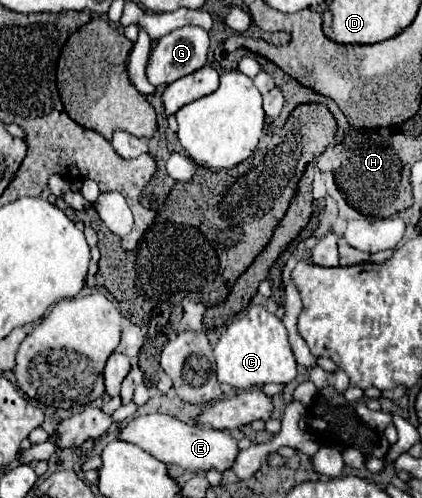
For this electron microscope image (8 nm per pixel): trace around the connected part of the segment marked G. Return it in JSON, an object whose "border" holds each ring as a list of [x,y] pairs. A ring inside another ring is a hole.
{"border":[[[183,26],[179,30],[173,30],[171,34],[163,36],[155,44],[149,64],[147,64],[147,78],[153,86],[167,86],[167,84],[203,68],[207,62],[207,52],[209,52],[209,34],[203,28]]]}

